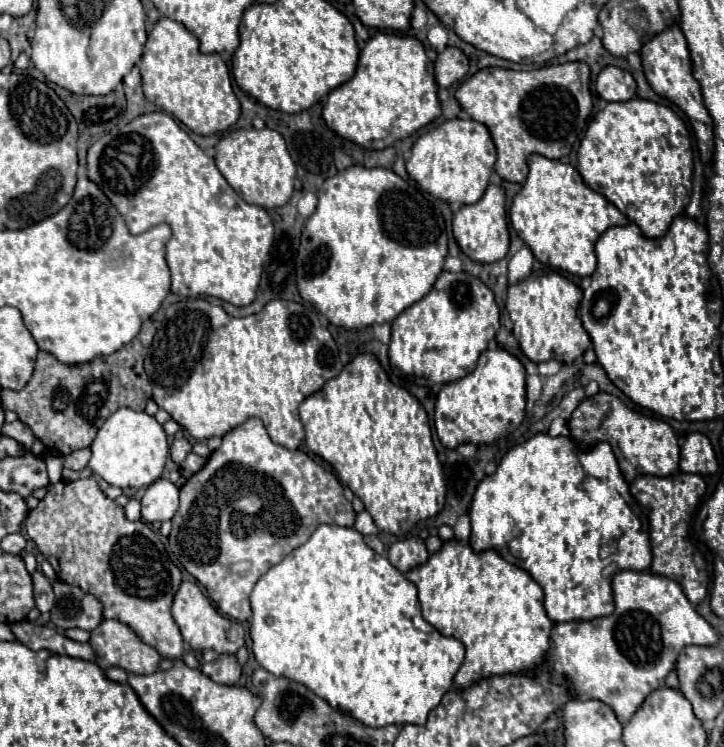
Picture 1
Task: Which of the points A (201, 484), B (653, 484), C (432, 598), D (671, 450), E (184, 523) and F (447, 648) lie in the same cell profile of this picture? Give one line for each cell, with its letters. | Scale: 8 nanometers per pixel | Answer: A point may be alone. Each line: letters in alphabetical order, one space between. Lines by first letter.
A E
B
C
D
F

